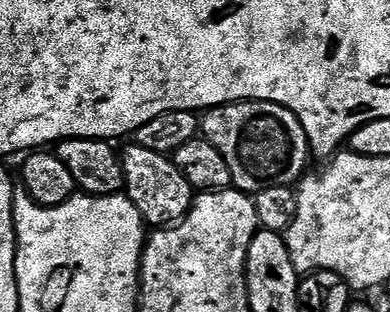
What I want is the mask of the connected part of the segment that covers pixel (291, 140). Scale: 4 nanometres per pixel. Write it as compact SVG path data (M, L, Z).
M250 99L244 103L228 103L222 107L208 108L199 119L200 134L215 149L219 149L223 161L227 161L227 169L231 169L233 187L246 193L256 193L263 189L271 189L275 185L293 187L306 174L311 152L309 138L295 113L278 103L268 103L258 99Z

